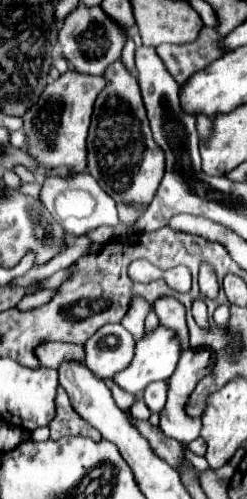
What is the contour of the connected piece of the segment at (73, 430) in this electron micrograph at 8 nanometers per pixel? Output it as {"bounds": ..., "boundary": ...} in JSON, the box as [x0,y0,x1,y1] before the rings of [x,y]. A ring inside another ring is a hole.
{"bounds":[51,387,101,441],"boundary":[[[59,387],[57,391],[57,417],[55,421],[51,421],[51,437],[75,437],[75,435],[83,435],[83,437],[91,437],[93,441],[101,441],[101,435],[97,433],[97,429],[93,429],[89,423],[85,423],[75,409],[69,403],[67,393]]]}

